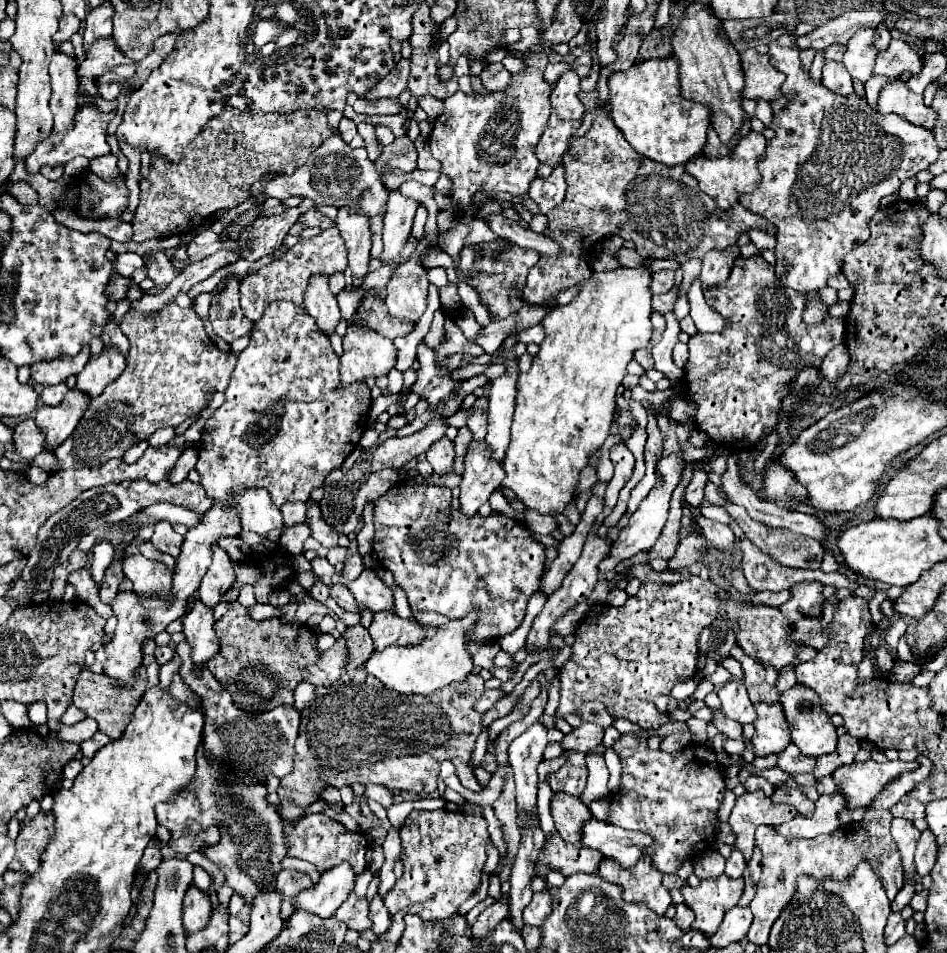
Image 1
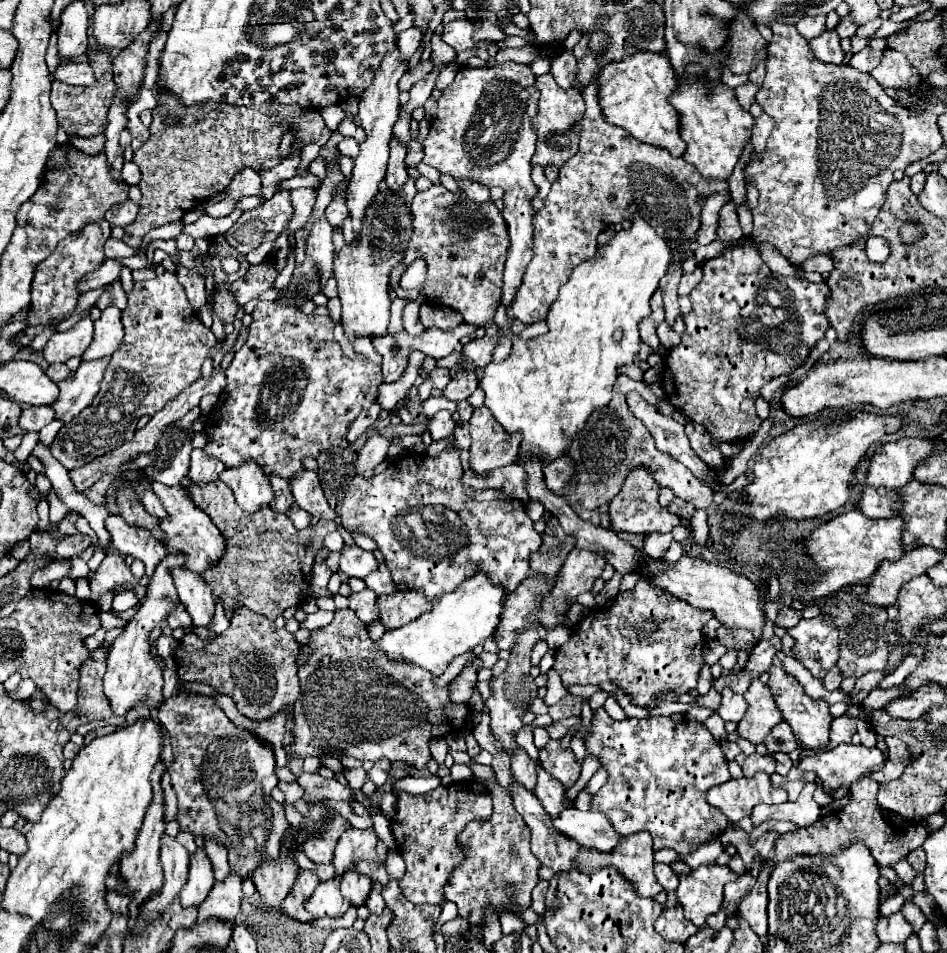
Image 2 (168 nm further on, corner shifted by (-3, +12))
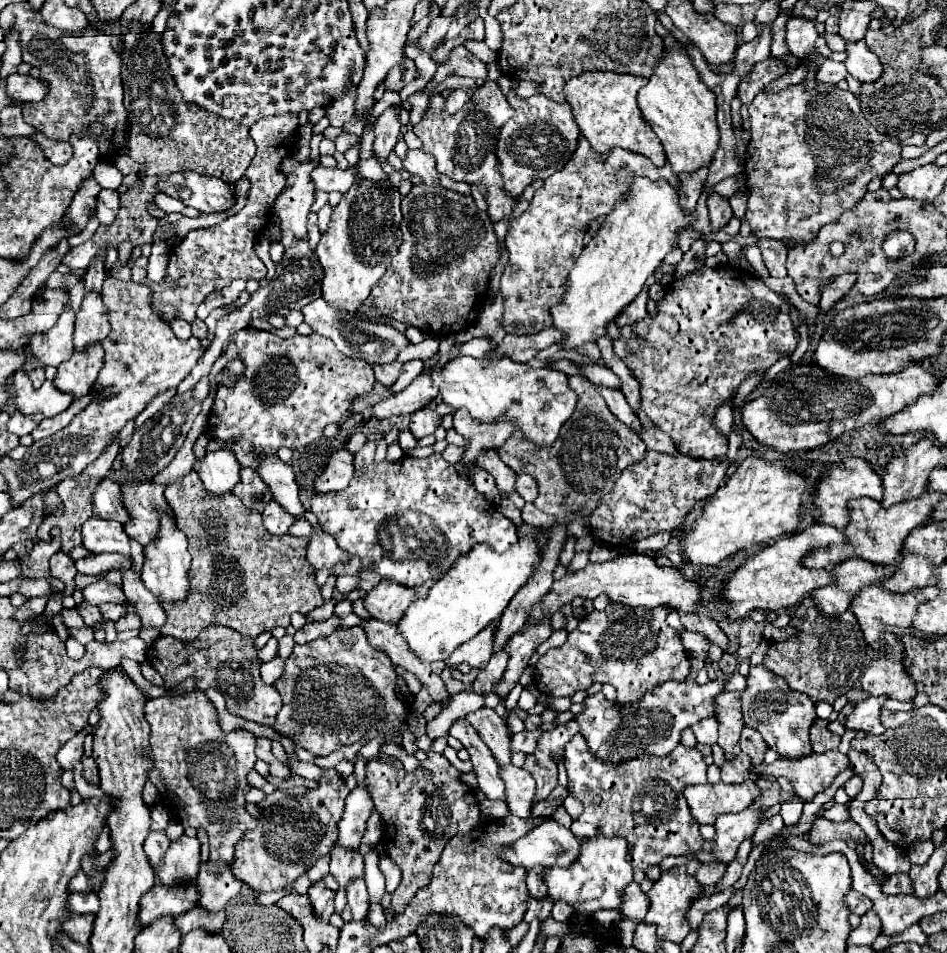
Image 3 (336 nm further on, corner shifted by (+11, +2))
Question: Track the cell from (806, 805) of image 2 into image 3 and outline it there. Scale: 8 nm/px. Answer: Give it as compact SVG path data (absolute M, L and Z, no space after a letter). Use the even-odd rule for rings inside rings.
M742 810L738 814L722 814L718 822L714 824L716 828L716 838L714 838L714 854L720 862L728 864L736 856L740 844L754 834L754 830L764 822L764 812L766 810Z

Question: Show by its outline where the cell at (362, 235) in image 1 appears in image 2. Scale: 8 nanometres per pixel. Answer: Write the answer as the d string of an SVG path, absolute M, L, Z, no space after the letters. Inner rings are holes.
M394 46L394 50L388 52L388 56L384 56L384 60L380 62L380 68L376 70L372 86L362 92L360 102L358 102L358 116L362 118L362 128L366 132L366 142L360 144L360 154L354 160L354 170L352 170L352 178L350 178L348 194L346 194L348 212L352 216L356 236L358 236L358 230L362 228L364 212L366 212L368 204L372 202L372 198L376 196L378 184L386 176L388 142L390 142L390 136L392 136L392 128L398 120L398 106L400 106L400 102L398 102L398 80L404 76L406 70L408 70L408 60L400 60L400 50L398 50L398 46Z

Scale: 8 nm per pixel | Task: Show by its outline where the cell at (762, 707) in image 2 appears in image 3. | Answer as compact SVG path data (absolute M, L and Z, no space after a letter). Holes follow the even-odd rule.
M722 692L722 694L718 694L716 718L720 722L718 744L722 746L724 752L732 752L734 746L740 742L740 734L742 734L742 728L744 728L740 692Z

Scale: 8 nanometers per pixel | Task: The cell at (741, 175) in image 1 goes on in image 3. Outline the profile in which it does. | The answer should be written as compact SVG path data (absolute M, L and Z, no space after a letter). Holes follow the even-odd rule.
M684 48L664 52L664 58L650 76L650 82L638 92L638 108L660 138L674 174L696 172L712 164L720 142L716 96L700 80L698 70L692 66Z

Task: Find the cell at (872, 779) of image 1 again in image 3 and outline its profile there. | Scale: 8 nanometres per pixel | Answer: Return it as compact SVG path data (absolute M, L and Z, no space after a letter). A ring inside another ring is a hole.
M838 750L834 752L812 752L806 758L778 758L774 764L756 766L756 774L764 776L784 776L792 782L796 796L802 802L810 802L818 792L824 792L834 778L850 766L850 758Z

